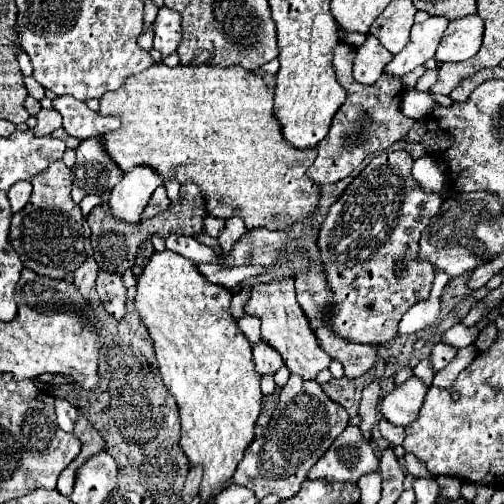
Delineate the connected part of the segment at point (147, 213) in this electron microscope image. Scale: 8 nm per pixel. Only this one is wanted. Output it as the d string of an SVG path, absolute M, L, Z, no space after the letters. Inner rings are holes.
M160 186L160 188L152 194L150 202L146 204L146 208L144 208L144 212L142 212L142 220L148 220L148 218L160 214L160 212L166 210L168 206L170 206L170 200L168 200L168 196L166 196L166 188Z

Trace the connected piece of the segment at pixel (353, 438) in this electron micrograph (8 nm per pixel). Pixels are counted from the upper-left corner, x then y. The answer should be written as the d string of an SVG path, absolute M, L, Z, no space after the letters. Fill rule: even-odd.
M346 426L340 438L314 464L308 478L326 478L328 482L358 482L360 476L376 472L378 458L370 440L366 442L358 426Z

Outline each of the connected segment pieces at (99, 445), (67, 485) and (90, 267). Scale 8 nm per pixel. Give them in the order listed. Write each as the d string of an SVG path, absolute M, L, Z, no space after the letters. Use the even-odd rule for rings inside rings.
M84 416L78 418L78 422L74 426L74 434L82 442L80 454L98 454L98 450L104 450L104 440L102 440L100 432L94 430Z
M78 456L64 472L62 472L62 476L58 478L58 492L62 494L62 496L68 496L70 492L72 492L72 486L74 486L74 478L76 478L76 468L84 462L86 458L82 458L82 456Z
M86 258L82 262L82 266L78 266L78 270L74 272L74 284L80 290L80 294L86 294L86 292L92 290L94 282L96 282L96 276L98 276L98 270L100 268L92 258Z

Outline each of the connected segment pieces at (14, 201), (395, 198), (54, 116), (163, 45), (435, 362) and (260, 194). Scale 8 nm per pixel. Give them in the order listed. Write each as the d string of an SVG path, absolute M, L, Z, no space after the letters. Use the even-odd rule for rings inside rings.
M16 182L10 192L8 192L8 200L12 204L12 212L18 212L26 206L28 198L32 194L32 184L30 182Z
M406 150L384 152L352 180L352 184L344 190L340 200L330 208L320 236L320 260L326 270L326 282L334 294L336 304L332 312L328 312L328 322L334 332L346 340L360 344L382 344L392 340L398 334L400 318L420 300L426 300L432 290L434 266L430 262L416 260L418 258L418 240L422 230L428 226L430 218L440 210L440 196L426 194L412 180L412 156ZM402 258L406 262L404 274L394 272L394 262Z
M50 108L50 110L40 110L38 114L36 114L36 120L38 120L38 124L36 124L36 128L34 128L34 134L36 136L48 136L48 134L52 134L56 128L60 128L62 126L62 116L54 110L54 108Z
M166 6L158 10L154 22L154 48L162 52L162 56L176 52L176 46L180 42L180 20L180 14Z
M442 342L434 344L434 346L432 346L432 352L430 352L430 362L432 362L434 374L440 372L442 368L446 368L446 366L450 364L450 360L456 356L456 352L458 352L458 350L452 348L452 346L448 346L448 344L442 344Z
M152 64L148 70L130 76L126 80L126 86L122 86L118 92L106 92L100 98L100 114L108 114L108 116L118 116L122 120L120 130L110 132L104 136L106 142L106 150L112 156L112 160L122 168L122 172L130 172L136 164L146 164L152 166L162 180L170 180L176 178L180 184L184 184L186 180L194 180L202 192L206 192L206 208L212 216L216 218L242 218L248 230L254 228L268 228L268 230L282 230L286 226L292 226L294 222L304 220L306 216L312 216L318 210L318 200L320 200L320 184L316 184L314 180L310 180L306 176L308 166L314 162L318 148L316 150L298 150L294 146L290 146L284 138L282 138L282 130L280 130L280 122L274 118L274 88L270 88L264 78L256 72L248 72L242 66L234 66L234 68L220 68L220 66L176 66L170 68L166 64Z

